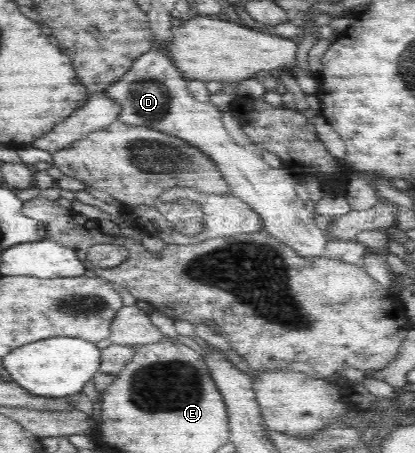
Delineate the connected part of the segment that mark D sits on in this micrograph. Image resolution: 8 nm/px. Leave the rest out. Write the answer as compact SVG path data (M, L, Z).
M155 44L151 50L139 56L131 70L107 86L105 93L121 106L119 120L129 126L147 126L163 133L179 137L209 155L219 167L232 195L246 202L263 222L263 230L291 247L297 255L307 259L326 256L328 239L314 222L313 215L299 200L295 188L300 183L298 173L287 167L269 167L260 151L237 144L227 133L219 107L195 100L187 88L188 80L171 61L163 45Z

